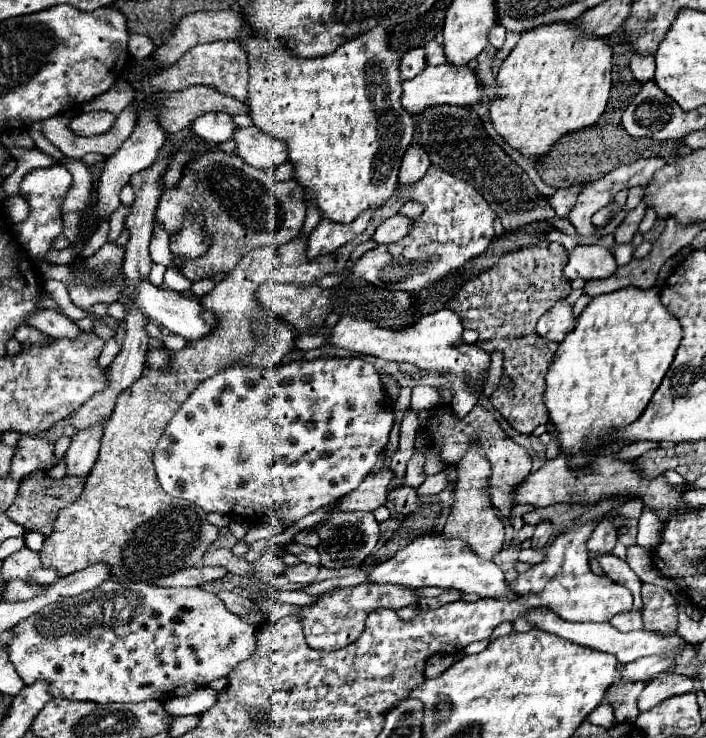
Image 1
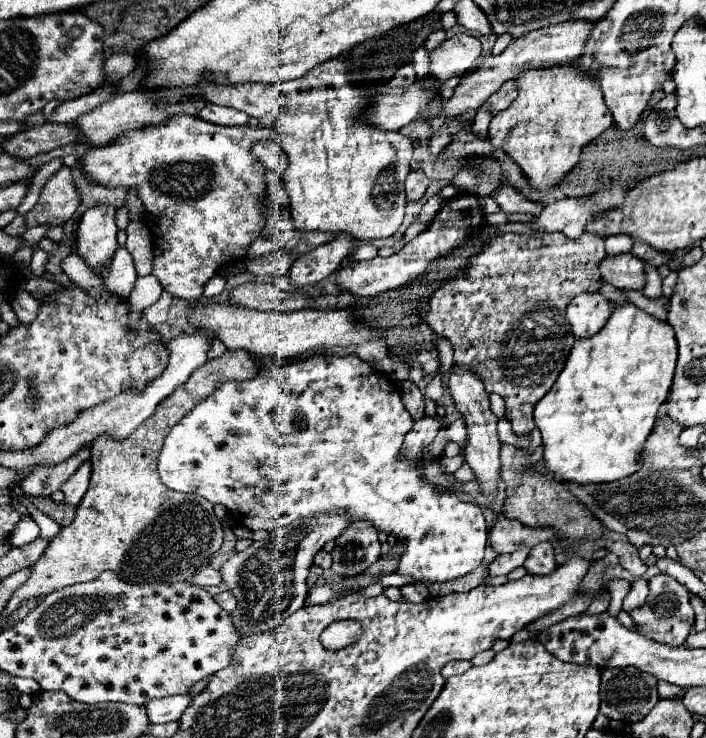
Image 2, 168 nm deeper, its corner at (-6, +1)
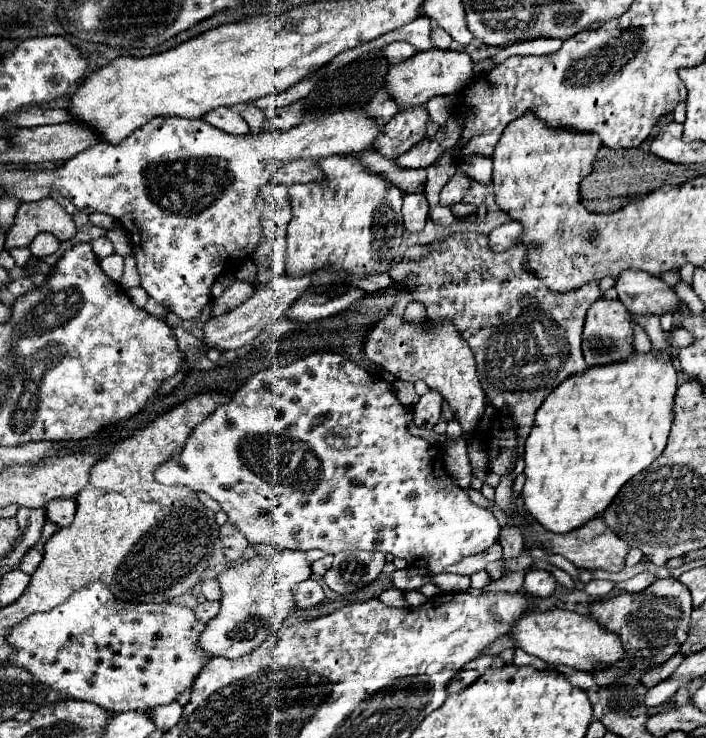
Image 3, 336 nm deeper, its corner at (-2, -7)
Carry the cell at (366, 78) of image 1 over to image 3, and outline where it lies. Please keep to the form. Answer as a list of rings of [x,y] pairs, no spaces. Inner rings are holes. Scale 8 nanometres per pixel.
[[[329,156],[329,158],[323,158],[323,160],[317,160],[323,174],[325,174],[325,182],[327,184],[309,184],[309,186],[289,186],[289,202],[291,202],[291,222],[287,224],[287,250],[285,250],[285,274],[289,278],[297,278],[297,276],[303,276],[303,274],[313,274],[317,276],[317,280],[313,280],[311,288],[317,292],[317,294],[327,294],[331,290],[335,290],[337,286],[347,286],[349,280],[347,280],[347,274],[381,274],[381,272],[387,272],[389,270],[389,264],[393,264],[395,256],[397,256],[397,250],[401,246],[401,236],[403,236],[403,222],[401,222],[401,204],[403,204],[403,192],[399,188],[393,188],[393,184],[385,182],[379,174],[371,174],[367,172],[365,168],[359,166],[359,160],[353,158],[353,156]]]

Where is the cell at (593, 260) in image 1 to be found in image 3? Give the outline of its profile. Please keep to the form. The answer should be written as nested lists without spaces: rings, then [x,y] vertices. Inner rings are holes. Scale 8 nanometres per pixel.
[[[625,270],[625,274],[617,278],[615,288],[621,302],[625,302],[625,308],[629,308],[629,312],[635,316],[661,316],[667,312],[675,314],[683,306],[673,288],[669,288],[661,278],[653,278],[645,272]]]

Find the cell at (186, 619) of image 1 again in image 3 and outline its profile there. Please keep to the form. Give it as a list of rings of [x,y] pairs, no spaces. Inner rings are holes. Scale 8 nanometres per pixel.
[[[91,582],[83,590],[71,594],[67,602],[55,606],[49,612],[31,614],[21,626],[15,626],[9,634],[9,642],[17,648],[9,664],[17,664],[37,676],[39,682],[51,686],[53,690],[93,702],[107,712],[127,712],[145,710],[161,704],[169,704],[179,692],[187,690],[201,672],[201,654],[193,650],[197,634],[205,628],[191,608],[177,606],[173,602],[165,604],[129,604],[115,600],[101,582]]]

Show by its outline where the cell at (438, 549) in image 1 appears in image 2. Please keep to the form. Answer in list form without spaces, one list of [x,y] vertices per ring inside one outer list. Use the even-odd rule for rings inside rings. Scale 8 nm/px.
[[[355,354],[349,356],[313,356],[307,360],[292,361],[291,364],[276,364],[271,368],[261,370],[259,376],[253,380],[231,380],[223,382],[213,394],[209,394],[205,400],[201,400],[187,416],[183,416],[167,434],[163,450],[159,454],[159,476],[163,484],[171,490],[177,492],[193,492],[203,498],[207,498],[211,504],[223,504],[229,512],[237,514],[243,518],[243,524],[249,530],[267,530],[273,532],[281,526],[291,524],[297,518],[309,518],[315,512],[335,512],[335,510],[347,510],[353,520],[369,520],[377,532],[387,532],[387,534],[397,534],[399,538],[407,538],[405,552],[401,554],[401,562],[397,568],[397,574],[409,576],[415,580],[415,584],[431,586],[431,584],[441,584],[441,582],[451,582],[455,578],[461,578],[469,572],[473,572],[481,562],[483,562],[483,552],[487,544],[487,524],[481,508],[477,504],[469,504],[459,500],[453,492],[449,490],[435,490],[427,484],[421,482],[421,474],[417,466],[411,466],[403,460],[399,460],[399,448],[403,446],[403,436],[411,430],[413,418],[405,410],[401,396],[397,392],[397,386],[385,378],[379,376],[365,360],[361,360]]]

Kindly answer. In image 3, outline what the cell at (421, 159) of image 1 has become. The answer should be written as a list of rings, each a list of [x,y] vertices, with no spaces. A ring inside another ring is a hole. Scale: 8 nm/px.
[[[405,194],[403,198],[403,222],[407,232],[421,232],[429,218],[427,198],[423,194]]]

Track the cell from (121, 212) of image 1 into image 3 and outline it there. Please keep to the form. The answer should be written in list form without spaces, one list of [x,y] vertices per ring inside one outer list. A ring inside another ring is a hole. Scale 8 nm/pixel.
[[[103,236],[103,238],[97,238],[95,242],[93,242],[93,254],[99,258],[99,260],[103,260],[105,256],[111,256],[115,250],[113,250],[113,244]]]

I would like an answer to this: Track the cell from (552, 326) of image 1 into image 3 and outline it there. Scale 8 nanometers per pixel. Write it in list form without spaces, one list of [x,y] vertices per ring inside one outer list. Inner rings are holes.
[[[599,298],[597,302],[593,302],[583,330],[583,356],[587,366],[605,366],[631,358],[635,354],[635,346],[627,344],[629,342],[627,338],[633,336],[631,324],[633,324],[631,312],[623,306],[623,302],[607,300],[607,298]]]

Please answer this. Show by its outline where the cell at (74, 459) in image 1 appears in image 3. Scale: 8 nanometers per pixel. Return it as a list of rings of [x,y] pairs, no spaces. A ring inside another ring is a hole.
[[[57,500],[57,502],[49,502],[49,506],[45,506],[45,516],[49,522],[57,524],[59,528],[65,528],[73,522],[75,516],[75,500]]]

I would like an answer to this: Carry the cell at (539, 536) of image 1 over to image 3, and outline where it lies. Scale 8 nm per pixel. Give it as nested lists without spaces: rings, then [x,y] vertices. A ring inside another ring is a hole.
[[[529,570],[525,576],[523,590],[535,598],[549,598],[555,592],[555,578],[545,570]]]

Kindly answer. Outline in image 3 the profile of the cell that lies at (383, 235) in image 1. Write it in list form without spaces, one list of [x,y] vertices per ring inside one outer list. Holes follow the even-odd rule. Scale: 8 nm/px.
[[[457,172],[453,176],[453,180],[449,180],[443,186],[443,190],[441,190],[441,204],[450,207],[453,204],[457,204],[457,202],[461,202],[465,198],[465,194],[469,192],[469,188],[471,188],[469,176],[463,174],[463,172]]]

